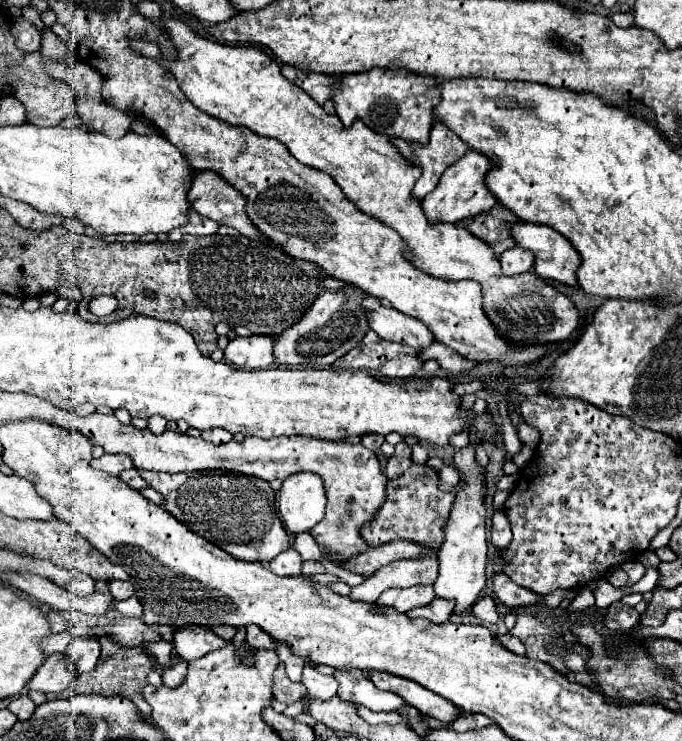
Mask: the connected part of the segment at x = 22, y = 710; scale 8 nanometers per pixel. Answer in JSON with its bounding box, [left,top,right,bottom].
[7,695,35,721]

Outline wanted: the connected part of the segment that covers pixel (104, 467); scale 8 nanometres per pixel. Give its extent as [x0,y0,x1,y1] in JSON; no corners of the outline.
[91,453,133,475]

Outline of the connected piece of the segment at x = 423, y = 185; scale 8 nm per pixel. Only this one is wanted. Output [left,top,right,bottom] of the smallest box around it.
[391,121,467,197]

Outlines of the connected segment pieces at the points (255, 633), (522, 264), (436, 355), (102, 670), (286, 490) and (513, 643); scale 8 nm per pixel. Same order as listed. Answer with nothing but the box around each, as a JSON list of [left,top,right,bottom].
[[245,625,275,649],[499,247,533,275],[419,343,477,373],[73,635,151,719],[279,473,327,533],[499,635,525,655]]

